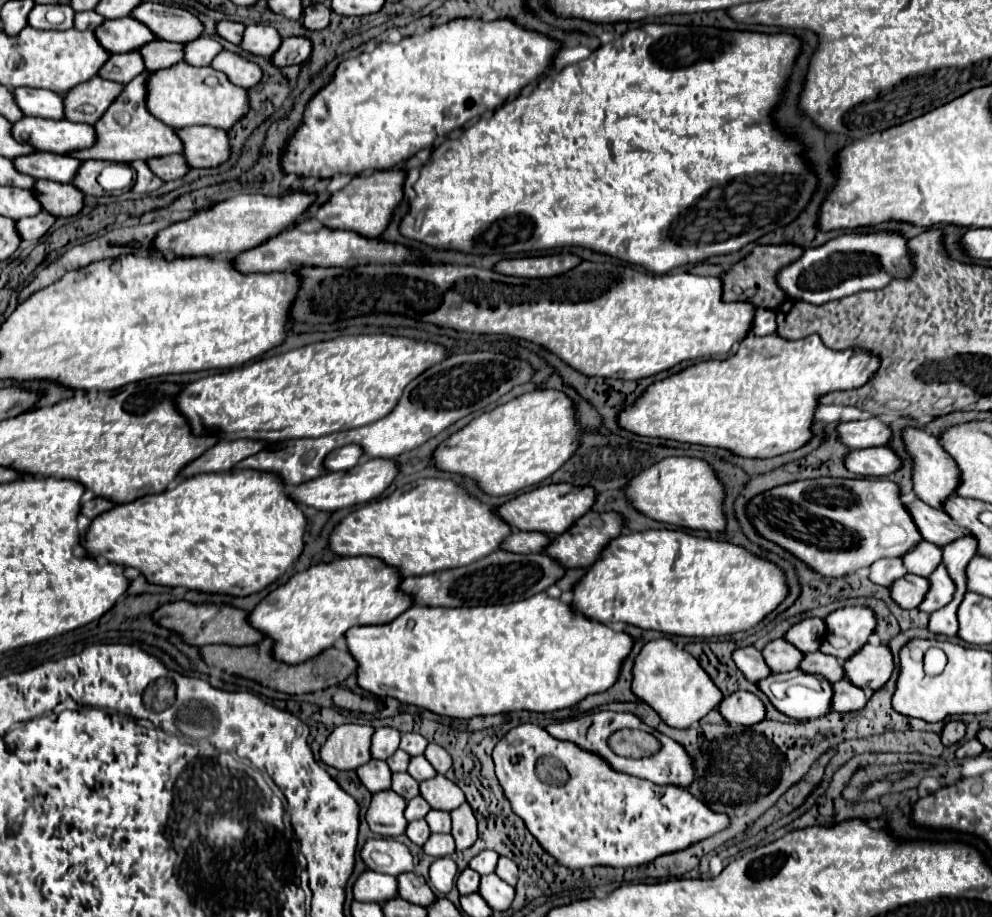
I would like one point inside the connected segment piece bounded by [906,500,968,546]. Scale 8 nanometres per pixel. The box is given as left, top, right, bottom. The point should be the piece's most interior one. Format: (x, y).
(935, 526)

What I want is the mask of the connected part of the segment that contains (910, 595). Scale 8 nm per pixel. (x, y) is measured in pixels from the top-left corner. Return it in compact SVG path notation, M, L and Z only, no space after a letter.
M906 574L904 578L894 580L890 586L892 600L906 610L916 608L924 600L926 592L928 592L928 580L914 574Z

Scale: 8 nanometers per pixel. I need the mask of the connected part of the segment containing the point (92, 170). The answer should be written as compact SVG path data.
M82 162L72 184L86 196L104 196L106 192L98 186L96 178L102 172L102 168L106 168L110 162Z

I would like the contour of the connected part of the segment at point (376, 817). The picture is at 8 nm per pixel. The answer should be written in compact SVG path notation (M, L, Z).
M394 790L376 792L366 810L366 822L370 830L378 836L398 836L406 830L404 818L406 800L400 798Z

